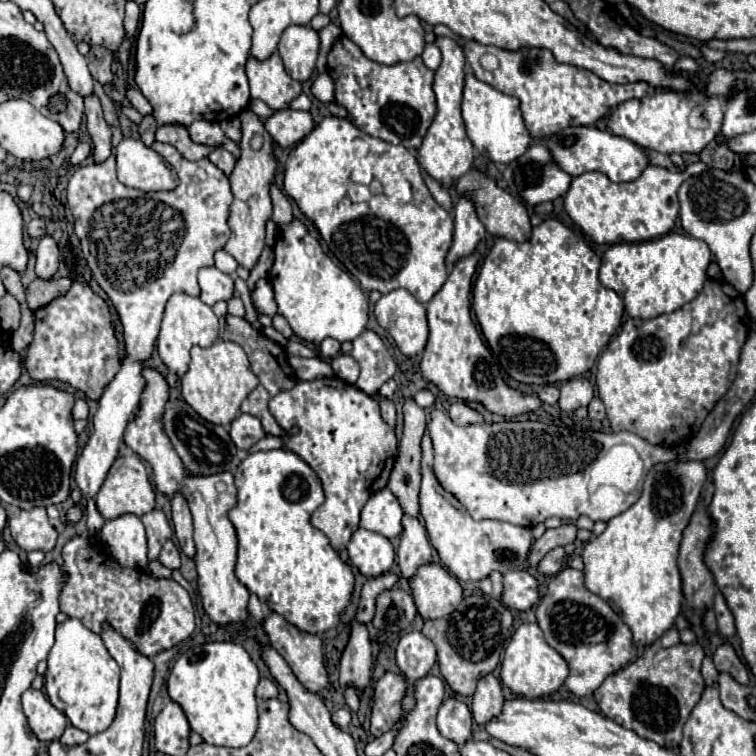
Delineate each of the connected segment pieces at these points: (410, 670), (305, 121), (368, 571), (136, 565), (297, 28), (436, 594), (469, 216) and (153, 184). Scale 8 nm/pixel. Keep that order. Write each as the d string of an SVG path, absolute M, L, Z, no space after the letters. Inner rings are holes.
M421 631L405 633L399 639L399 645L395 651L395 661L401 669L401 673L407 677L407 681L415 683L417 679L425 677L433 669L433 665L437 661L435 645Z
M283 109L275 111L271 117L263 121L265 131L271 135L273 143L279 147L293 147L299 143L305 135L313 129L313 117L307 111L295 111L295 109Z
M357 529L347 545L351 563L367 577L379 577L393 567L395 549L391 541L375 531Z
M121 515L117 519L105 521L101 529L101 541L119 565L131 569L147 569L147 537L145 527L135 515Z
M291 25L279 41L279 55L287 73L297 81L307 81L313 75L319 53L319 35L309 25Z
M439 563L421 565L409 579L411 595L423 619L437 619L449 615L463 597L459 581Z
M461 195L459 203L455 205L455 231L453 245L447 255L447 265L453 265L457 259L473 253L481 239L485 239L485 227L477 217L475 205L467 195Z
M123 139L115 147L115 155L117 155L117 177L127 187L149 193L149 191L171 191L179 185L179 177L175 169L157 151L145 147L141 139Z

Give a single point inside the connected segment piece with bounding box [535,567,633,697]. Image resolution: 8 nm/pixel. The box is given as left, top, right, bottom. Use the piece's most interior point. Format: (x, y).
(581, 627)

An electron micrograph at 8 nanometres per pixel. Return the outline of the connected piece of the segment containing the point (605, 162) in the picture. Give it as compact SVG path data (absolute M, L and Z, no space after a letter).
M571 125L563 129L563 133L555 133L545 139L545 145L549 153L553 155L553 161L571 177L577 177L587 171L601 171L605 173L613 183L625 183L637 179L643 169L647 167L645 153L629 139L611 135L607 131L601 131L597 127L579 127Z

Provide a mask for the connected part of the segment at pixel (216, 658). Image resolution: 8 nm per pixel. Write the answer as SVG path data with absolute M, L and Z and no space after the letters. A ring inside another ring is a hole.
M205 643L183 653L169 675L169 697L177 701L195 733L209 745L245 747L257 731L255 687L259 683L257 665L249 653L233 643Z

